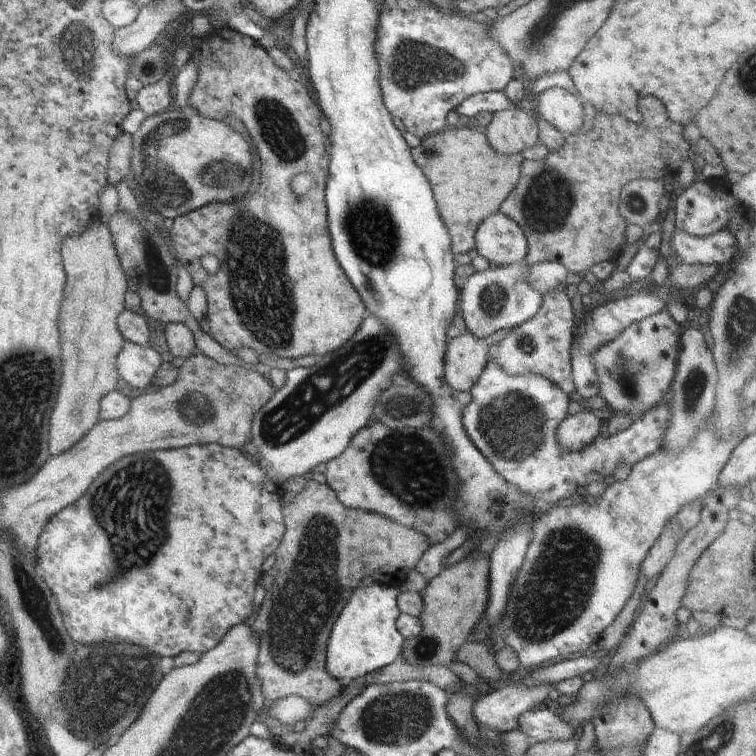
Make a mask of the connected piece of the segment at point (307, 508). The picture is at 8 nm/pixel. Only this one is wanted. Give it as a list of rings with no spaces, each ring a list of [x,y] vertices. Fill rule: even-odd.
[[[307,476],[307,484],[296,497],[281,508],[286,532],[275,552],[275,566],[278,574],[274,577],[274,584],[267,589],[263,603],[259,606],[251,621],[251,628],[257,633],[257,675],[261,681],[261,691],[266,700],[278,700],[288,695],[298,695],[309,700],[313,705],[321,706],[340,694],[342,686],[338,679],[327,676],[325,660],[327,655],[327,641],[333,624],[339,617],[344,606],[351,597],[352,591],[358,586],[362,578],[373,576],[370,572],[368,558],[374,554],[378,562],[386,562],[390,568],[389,574],[394,576],[394,586],[405,582],[405,571],[414,570],[422,555],[431,545],[429,538],[421,532],[395,523],[387,516],[360,509],[346,508],[336,496],[336,493],[326,482],[318,482]]]

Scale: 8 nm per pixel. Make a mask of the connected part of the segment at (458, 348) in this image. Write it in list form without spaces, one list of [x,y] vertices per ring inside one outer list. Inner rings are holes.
[[[520,324],[498,330],[490,338],[476,338],[467,332],[448,341],[445,356],[445,379],[454,392],[469,391],[476,384],[489,361],[491,345],[498,344],[518,326]]]

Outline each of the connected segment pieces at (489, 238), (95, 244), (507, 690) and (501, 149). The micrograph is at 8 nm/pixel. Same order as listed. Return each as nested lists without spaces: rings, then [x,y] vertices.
[[[496,212],[482,219],[478,225],[475,248],[492,266],[502,267],[524,262],[528,245],[518,224]]]
[[[100,217],[93,219],[88,231],[68,237],[62,242],[62,264],[66,270],[66,288],[60,306],[60,336],[62,336],[62,386],[56,401],[56,408],[50,420],[50,456],[67,451],[76,444],[100,420],[99,402],[101,398],[116,390],[120,380],[117,356],[125,339],[117,325],[117,316],[125,309],[127,280],[121,269],[109,228],[102,224]]]
[[[504,680],[500,686],[484,693],[473,706],[473,715],[480,727],[500,733],[519,728],[519,716],[537,708],[547,697],[550,686],[528,687],[522,681]]]
[[[519,107],[494,113],[485,135],[490,148],[503,155],[522,154],[539,142],[537,119]]]

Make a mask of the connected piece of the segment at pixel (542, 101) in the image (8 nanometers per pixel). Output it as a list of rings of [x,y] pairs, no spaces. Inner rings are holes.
[[[551,87],[539,93],[538,118],[549,122],[562,137],[578,134],[583,122],[583,101],[562,87]]]

